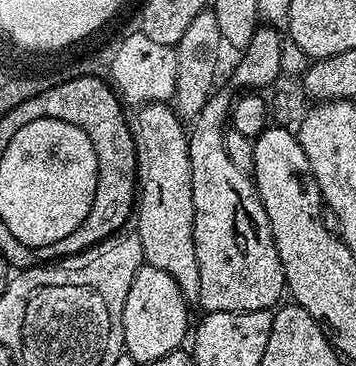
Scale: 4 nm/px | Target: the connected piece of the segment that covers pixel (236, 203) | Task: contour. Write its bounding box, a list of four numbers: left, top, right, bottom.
[188,90,286,312]

